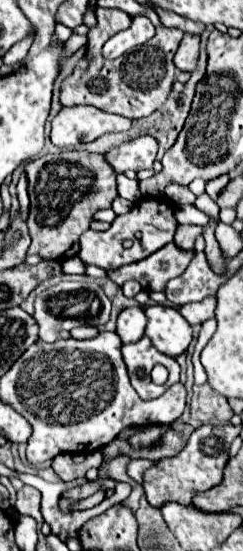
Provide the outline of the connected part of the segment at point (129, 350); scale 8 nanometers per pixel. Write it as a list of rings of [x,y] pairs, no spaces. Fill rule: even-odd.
[[[144,336],[142,340],[138,340],[134,344],[124,344],[122,346],[122,354],[124,354],[124,362],[128,366],[130,382],[132,382],[134,390],[138,392],[138,396],[142,400],[152,400],[152,398],[158,398],[158,396],[162,396],[166,392],[166,384],[164,386],[156,386],[150,380],[150,370],[156,364],[162,364],[162,366],[168,368],[170,386],[174,382],[178,382],[178,374],[180,374],[178,362],[174,358],[158,352],[148,336]]]

